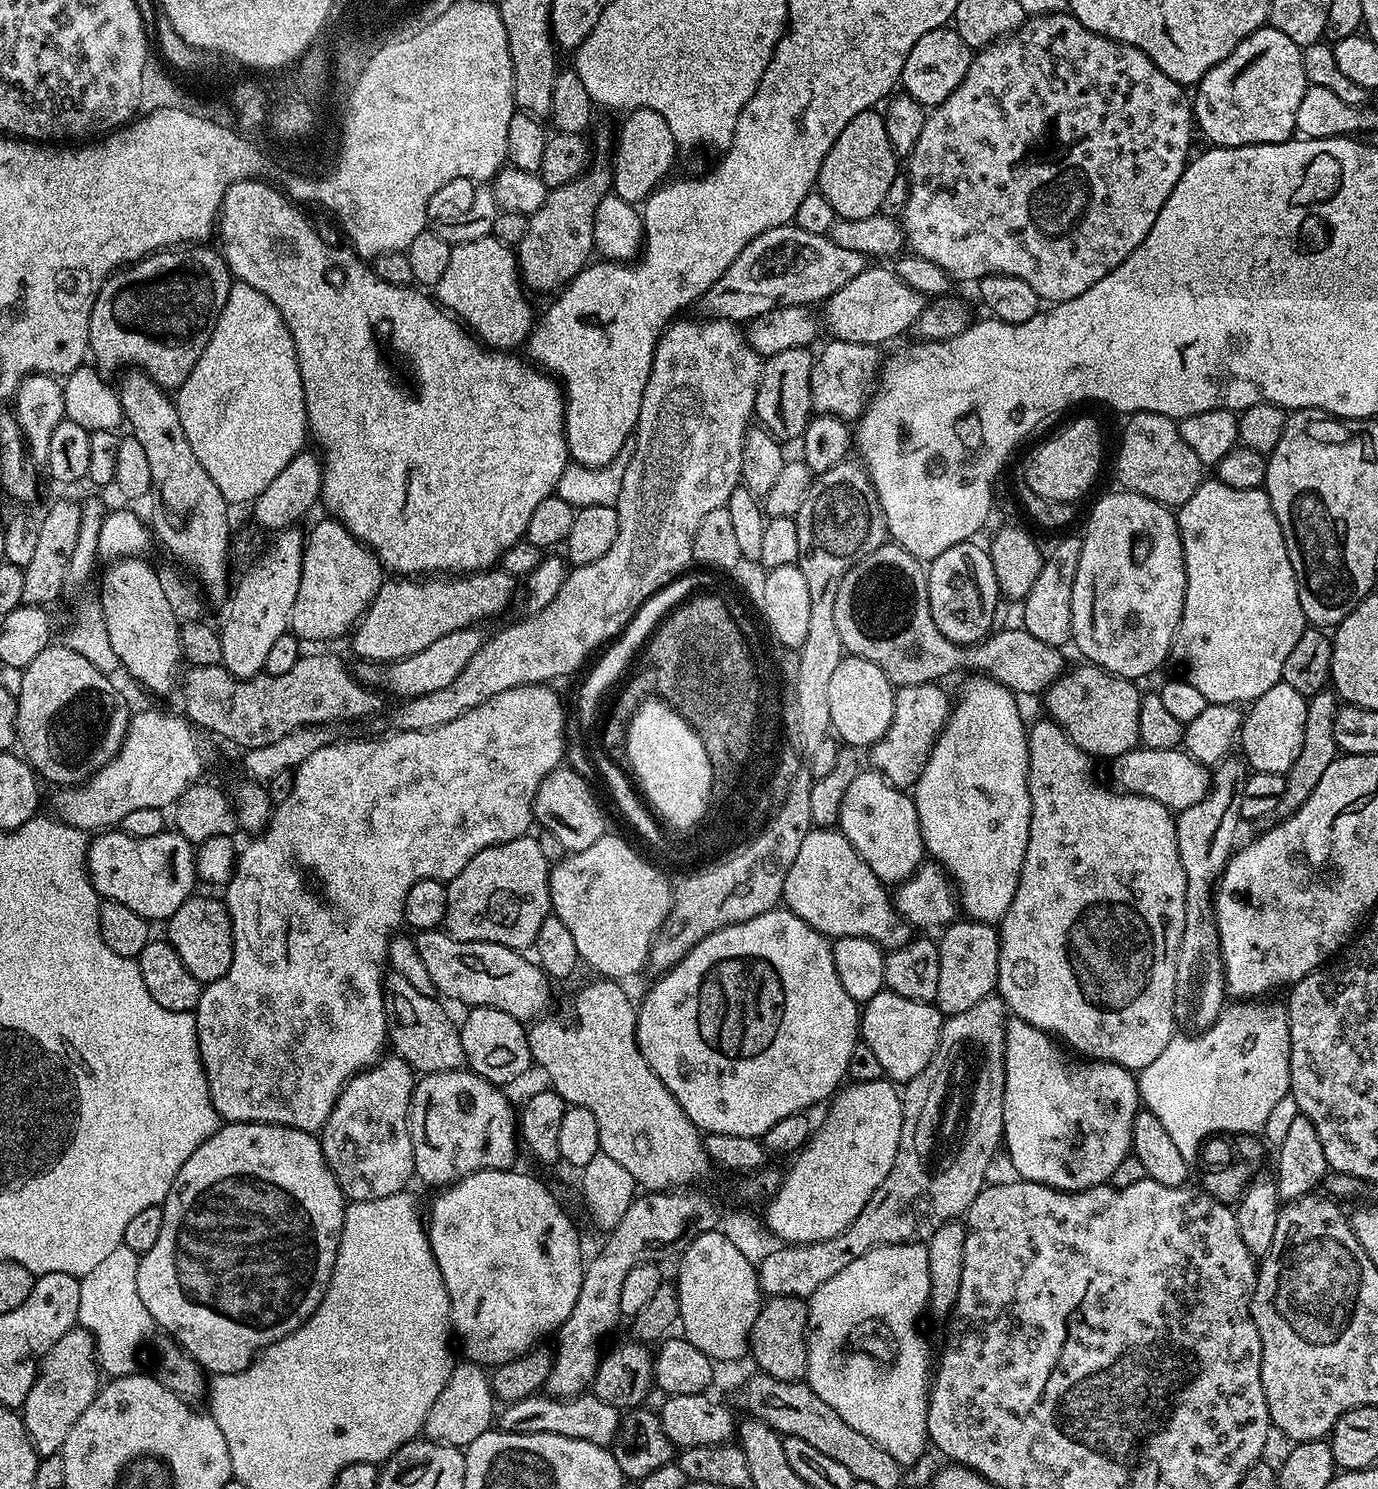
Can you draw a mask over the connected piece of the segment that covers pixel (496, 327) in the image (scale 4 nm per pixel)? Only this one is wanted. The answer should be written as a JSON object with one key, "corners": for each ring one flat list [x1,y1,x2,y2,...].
{"corners":[[492,235,455,245,446,274,434,285,436,303,492,350,516,350,527,341,534,327,534,315,531,302,524,296,526,289,520,278,517,253]]}

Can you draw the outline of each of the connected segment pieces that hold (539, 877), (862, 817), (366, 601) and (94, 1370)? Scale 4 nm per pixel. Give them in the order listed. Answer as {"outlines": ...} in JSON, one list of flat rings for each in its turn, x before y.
{"outlines":[[[532,834,474,854,456,877,447,881,448,901,443,927,458,940,531,949,538,938,538,930,542,930,542,922,546,922,552,912,549,871,550,861,542,854,539,839]],[[861,770,854,782,846,786,838,830,885,885,899,886,925,863,924,839,915,799,907,791,893,786,875,770]],[[323,518,307,533,304,541,304,557,302,558,302,578,298,586,298,598,294,598,291,635,301,641,332,640,335,636,351,633,359,619,374,602,378,590,386,579,385,569,376,555,358,538,354,538,346,530,346,526,335,518]],[[71,1328,54,1346,50,1346,42,1359,40,1370,36,1373,34,1386,26,1394,22,1405,24,1429,41,1457,57,1455,66,1442,74,1422,82,1418,86,1406,94,1402,96,1393,102,1387,102,1373,96,1362,96,1343,85,1328]]]}

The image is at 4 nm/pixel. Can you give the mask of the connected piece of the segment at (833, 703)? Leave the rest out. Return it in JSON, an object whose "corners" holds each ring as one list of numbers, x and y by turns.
{"corners":[[845,655,830,678,828,701,835,735,857,750,877,744,894,718,894,685,881,668,861,656]]}

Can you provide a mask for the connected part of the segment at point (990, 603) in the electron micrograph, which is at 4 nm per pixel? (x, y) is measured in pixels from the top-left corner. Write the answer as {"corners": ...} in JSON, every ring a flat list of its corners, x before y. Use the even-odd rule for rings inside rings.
{"corners":[[965,542,942,550,938,558,927,565,928,609,934,622,946,638,955,644,975,644,993,631,992,619,996,616,998,589,992,558,987,547,979,548,976,542]]}

